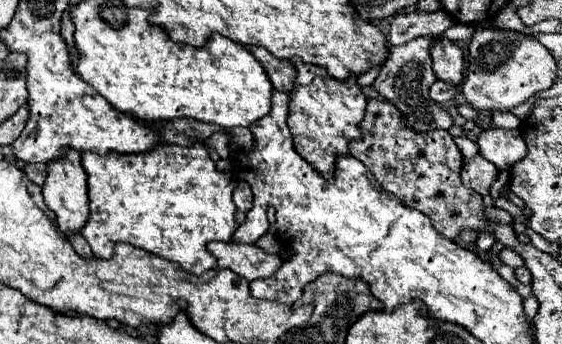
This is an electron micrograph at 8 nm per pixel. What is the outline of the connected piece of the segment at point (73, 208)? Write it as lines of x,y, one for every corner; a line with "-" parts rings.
66,153
62,161
54,161
54,165
48,165
48,177
42,187
46,205
56,213
56,223
60,231
70,237
72,233
80,233
82,225
88,221
88,187
86,187
86,171
80,163
78,153

